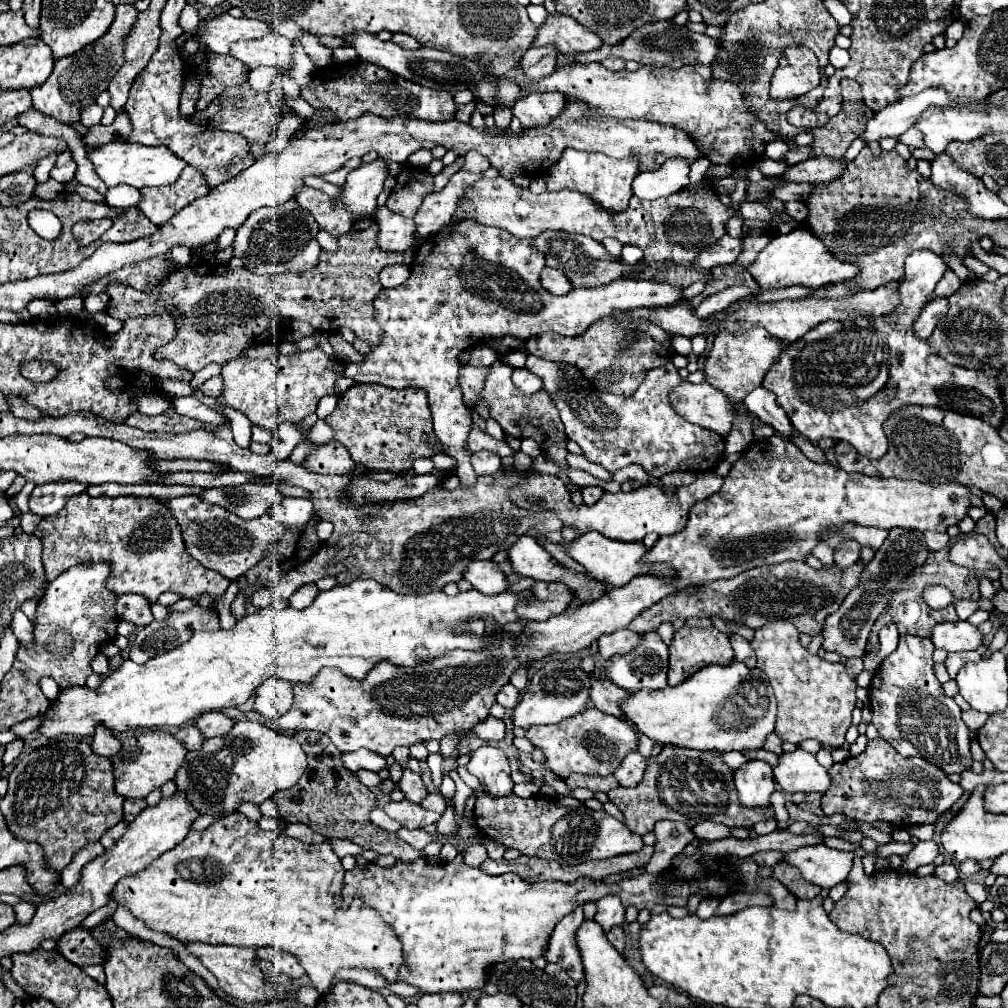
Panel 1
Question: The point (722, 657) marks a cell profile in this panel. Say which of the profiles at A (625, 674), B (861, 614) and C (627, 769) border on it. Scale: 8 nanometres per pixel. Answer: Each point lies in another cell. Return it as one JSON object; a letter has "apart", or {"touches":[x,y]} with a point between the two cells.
{"A":{"touches":[667,665]},"B":"apart","C":"apart"}

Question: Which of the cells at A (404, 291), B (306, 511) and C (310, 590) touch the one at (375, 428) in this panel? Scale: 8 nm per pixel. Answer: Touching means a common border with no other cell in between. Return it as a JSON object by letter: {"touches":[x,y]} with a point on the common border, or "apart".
{"A":{"touches":[427,402]},"B":"apart","C":"apart"}

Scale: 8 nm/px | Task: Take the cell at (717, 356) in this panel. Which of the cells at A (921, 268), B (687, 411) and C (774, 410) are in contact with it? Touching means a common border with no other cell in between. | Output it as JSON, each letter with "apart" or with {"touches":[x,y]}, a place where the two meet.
{"A":{"touches":[772,364]},"B":{"touches":[722,391]},"C":{"touches":[748,393]}}

